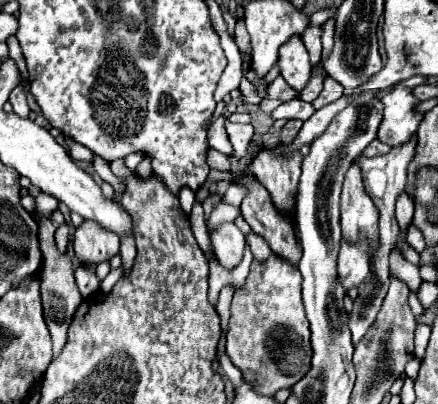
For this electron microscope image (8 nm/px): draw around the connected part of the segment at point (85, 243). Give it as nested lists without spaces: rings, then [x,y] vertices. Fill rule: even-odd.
[[[84,220],[74,232],[74,252],[82,264],[108,262],[118,254],[120,240],[98,222]]]

